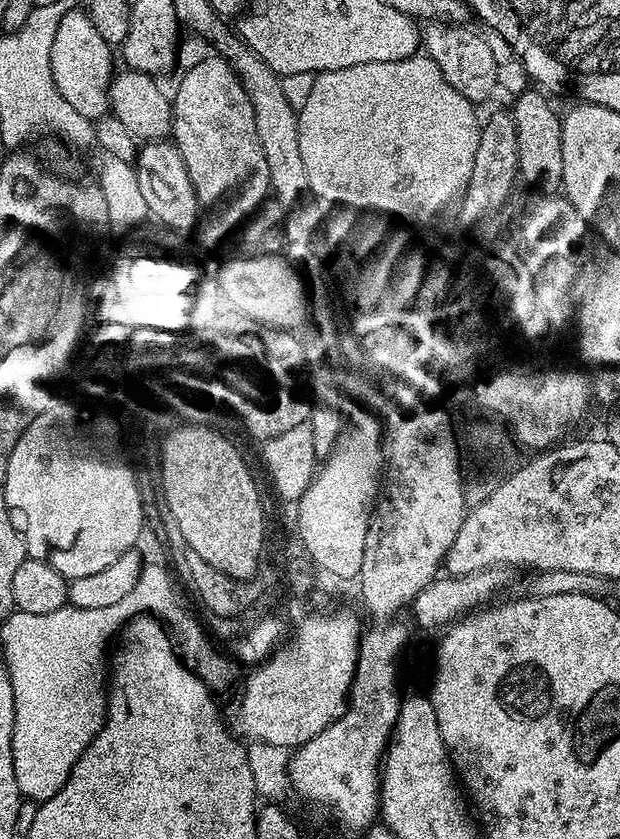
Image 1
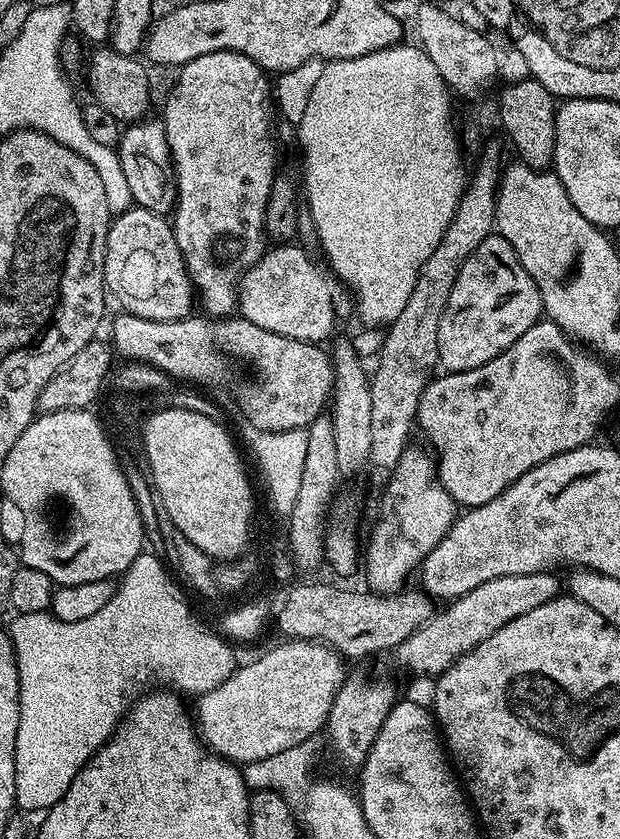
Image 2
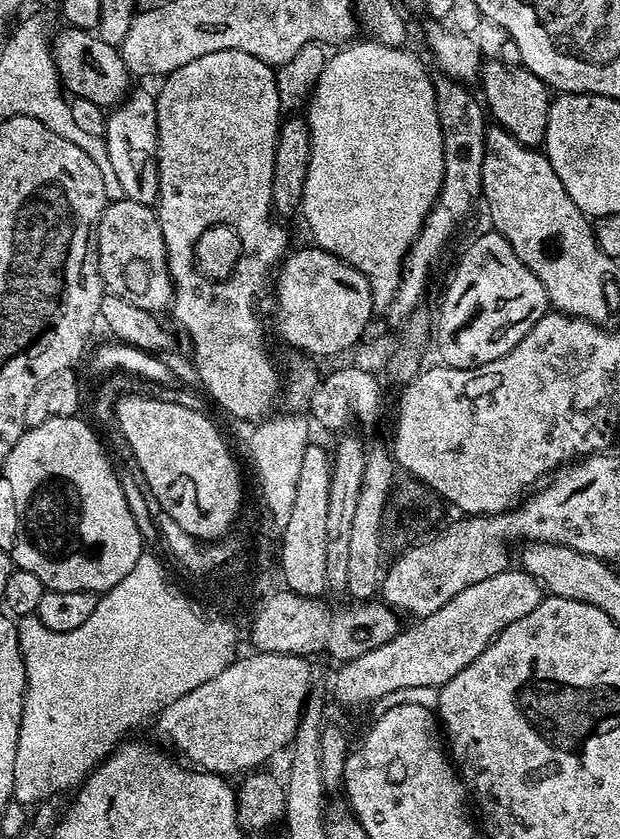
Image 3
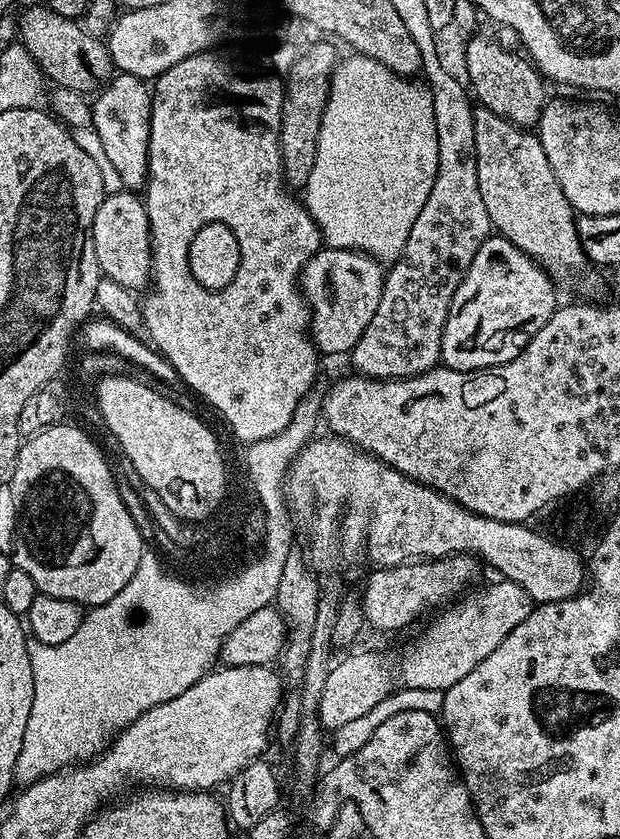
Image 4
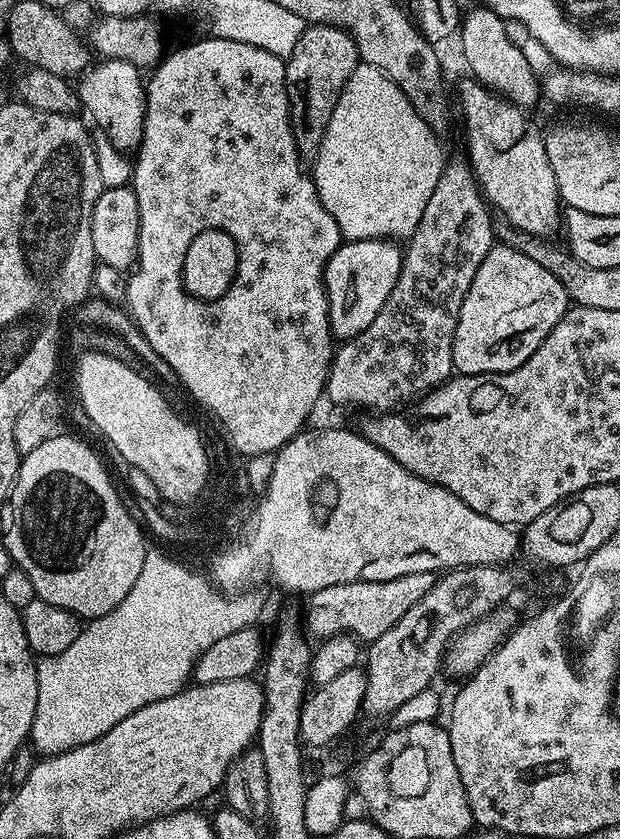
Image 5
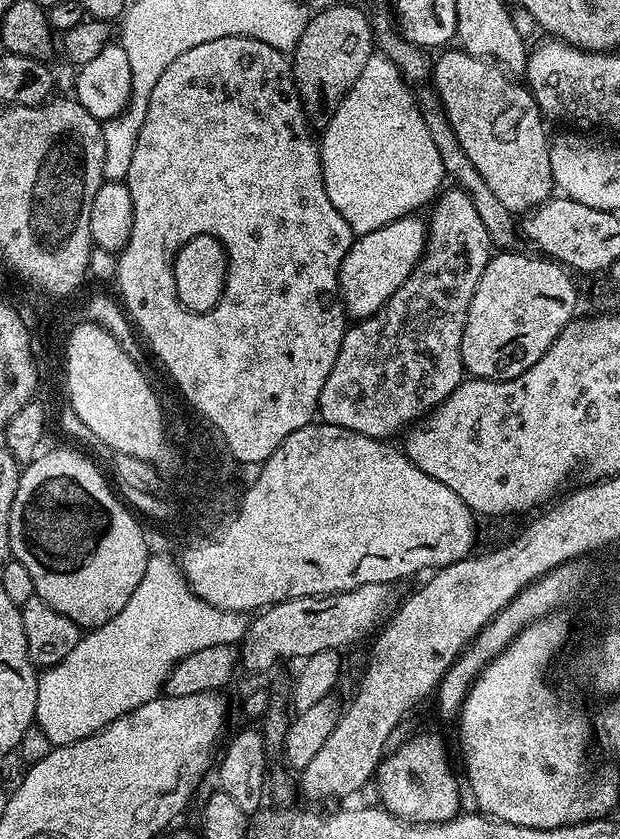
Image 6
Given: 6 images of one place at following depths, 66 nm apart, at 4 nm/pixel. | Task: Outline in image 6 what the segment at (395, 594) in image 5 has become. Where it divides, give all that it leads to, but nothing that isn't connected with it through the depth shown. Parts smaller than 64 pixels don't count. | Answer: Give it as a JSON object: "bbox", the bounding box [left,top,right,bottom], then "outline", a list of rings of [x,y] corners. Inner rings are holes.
{"bbox":[239,584,392,672],"outline":[[[367,584],[333,596],[303,596],[268,605],[251,617],[248,632],[239,645],[243,671],[268,672],[279,660],[299,661],[332,649],[344,650],[355,640],[371,637],[389,615],[392,591],[386,584]]]}

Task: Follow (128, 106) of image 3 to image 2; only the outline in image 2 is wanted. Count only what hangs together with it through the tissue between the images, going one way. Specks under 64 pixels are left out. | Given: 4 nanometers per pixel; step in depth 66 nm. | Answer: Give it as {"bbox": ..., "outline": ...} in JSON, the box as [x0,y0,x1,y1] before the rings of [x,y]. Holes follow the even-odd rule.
{"bbox":[118,118,176,217],"outline":[[[145,118],[129,123],[120,133],[118,151],[133,201],[141,208],[149,208],[150,211],[167,217],[176,207],[176,181],[163,119],[152,119]]]}

